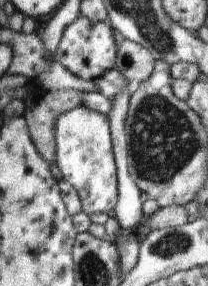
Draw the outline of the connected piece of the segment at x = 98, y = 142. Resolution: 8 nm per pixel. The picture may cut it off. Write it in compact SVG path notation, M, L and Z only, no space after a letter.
M80 105L57 117L53 133L56 142L54 163L61 170L63 180L77 190L82 211L88 216L111 213L118 201L118 180L108 115Z

